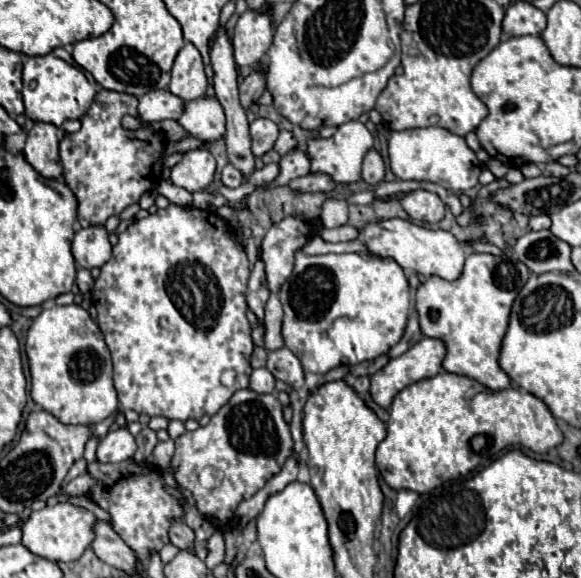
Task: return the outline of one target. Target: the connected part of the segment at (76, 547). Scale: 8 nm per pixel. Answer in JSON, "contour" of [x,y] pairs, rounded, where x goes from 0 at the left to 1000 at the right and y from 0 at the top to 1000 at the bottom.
{"contour":[[[98,869],[95,875],[77,875],[67,886],[53,886],[50,900],[40,907],[40,945],[57,958],[74,962],[91,972],[122,972],[143,962],[164,931],[164,889],[129,875],[122,869]]]}

